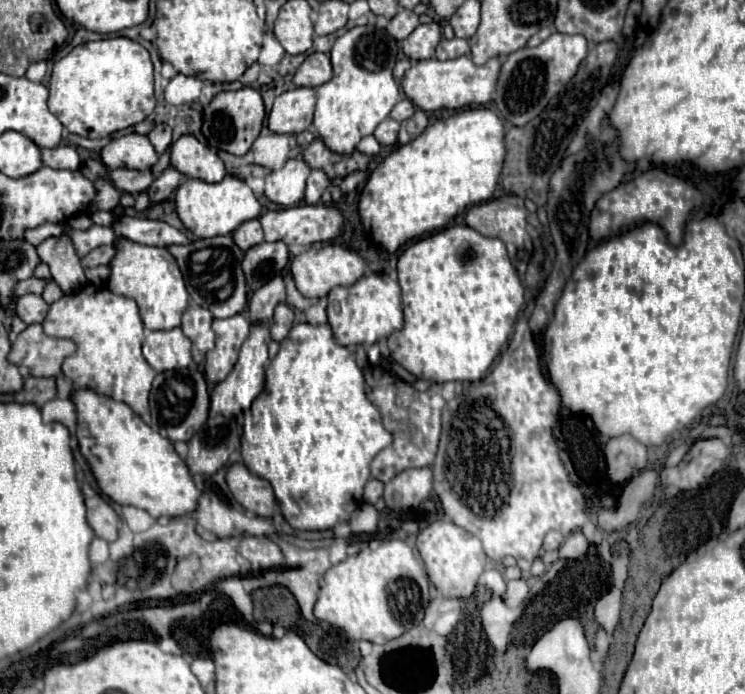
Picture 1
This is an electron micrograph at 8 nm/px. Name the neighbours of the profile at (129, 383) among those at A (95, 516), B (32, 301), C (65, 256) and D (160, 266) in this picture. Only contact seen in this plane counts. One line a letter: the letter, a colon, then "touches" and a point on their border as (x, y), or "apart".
A: apart
B: touches (46, 314)
C: touches (76, 291)
D: touches (132, 299)

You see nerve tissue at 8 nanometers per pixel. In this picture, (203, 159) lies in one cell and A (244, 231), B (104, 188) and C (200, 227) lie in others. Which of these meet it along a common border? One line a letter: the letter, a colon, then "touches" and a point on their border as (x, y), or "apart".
A: apart
B: apart
C: touches (208, 181)

